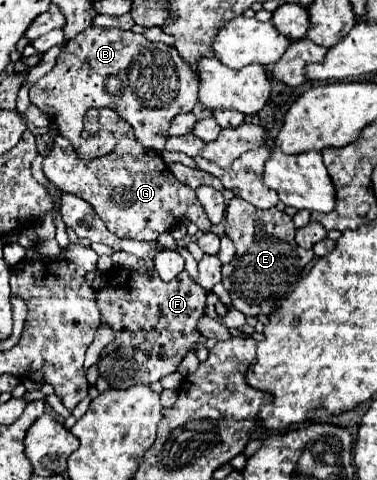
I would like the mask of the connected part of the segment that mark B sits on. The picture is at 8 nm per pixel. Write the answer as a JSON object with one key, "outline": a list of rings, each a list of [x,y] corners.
{"outline":[[[91,26],[61,48],[51,72],[29,84],[29,98],[59,126],[59,134],[73,144],[81,140],[83,116],[89,108],[111,108],[131,124],[135,138],[145,148],[161,152],[165,150],[171,120],[181,112],[193,110],[197,90],[199,82],[173,46],[149,42],[143,34],[133,34],[131,30]]]}

